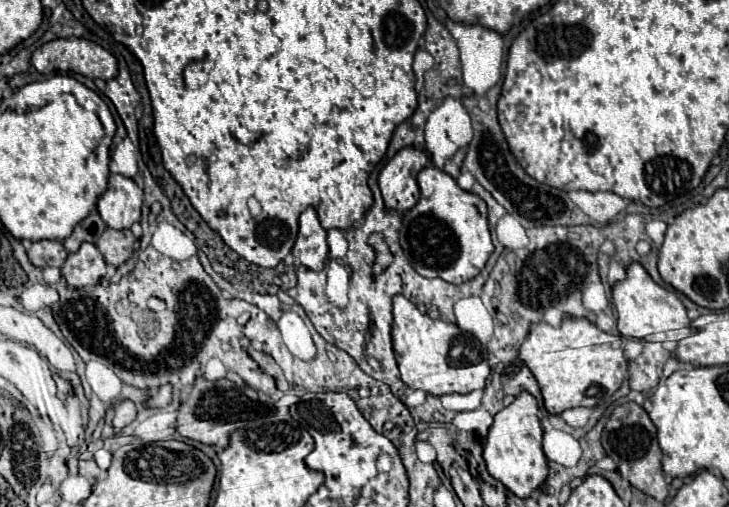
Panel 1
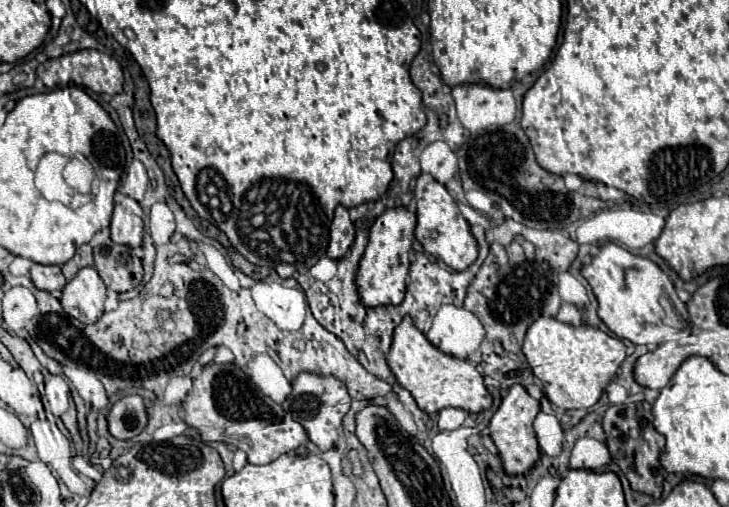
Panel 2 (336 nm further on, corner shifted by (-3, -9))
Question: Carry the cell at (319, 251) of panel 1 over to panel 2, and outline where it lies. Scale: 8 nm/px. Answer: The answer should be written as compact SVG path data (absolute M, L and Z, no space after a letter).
M337 206L335 218L329 228L329 246L327 246L325 256L333 258L333 260L341 260L347 254L347 250L351 248L353 236L355 236L355 228L349 218L349 212L345 208Z

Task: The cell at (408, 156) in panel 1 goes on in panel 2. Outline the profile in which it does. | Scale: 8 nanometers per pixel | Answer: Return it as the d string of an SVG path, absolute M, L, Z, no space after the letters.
M409 206L389 208L385 210L371 226L369 244L365 254L359 262L357 272L357 286L361 292L361 302L365 306L385 306L385 304L399 304L405 296L407 272L409 272L409 250L413 242L413 230L417 224L417 216Z

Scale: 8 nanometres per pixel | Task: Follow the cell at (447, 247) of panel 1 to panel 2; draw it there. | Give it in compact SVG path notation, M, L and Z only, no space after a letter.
M419 174L415 180L415 200L417 200L417 228L415 238L423 246L423 252L433 254L439 262L447 264L455 272L467 270L479 254L477 240L471 234L469 222L461 216L457 202L451 198L449 190L439 184L429 174Z

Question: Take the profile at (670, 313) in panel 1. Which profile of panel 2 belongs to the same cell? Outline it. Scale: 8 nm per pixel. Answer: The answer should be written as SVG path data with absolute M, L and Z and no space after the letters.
M607 242L605 246L601 246L601 252L593 258L593 262L589 266L583 266L581 274L587 278L593 294L597 296L599 318L617 338L631 340L633 344L663 344L687 336L685 332L689 332L689 320L685 306L677 298L667 276L663 290L663 274L653 266L651 260L635 256L619 244Z

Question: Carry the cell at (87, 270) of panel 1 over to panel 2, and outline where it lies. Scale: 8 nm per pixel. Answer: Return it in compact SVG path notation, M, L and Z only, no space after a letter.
M85 266L63 288L61 306L69 316L89 324L103 314L105 292L107 288L97 270L93 266Z

